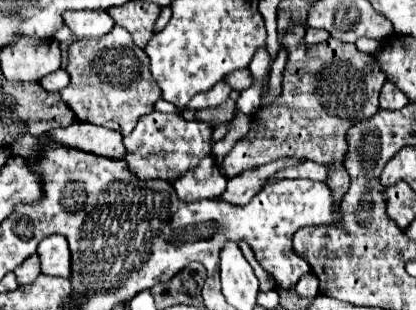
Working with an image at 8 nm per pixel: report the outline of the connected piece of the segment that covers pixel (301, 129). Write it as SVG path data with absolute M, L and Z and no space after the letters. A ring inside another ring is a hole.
M293 27L285 35L285 47L289 51L289 59L287 59L285 73L283 73L283 93L277 99L277 103L273 103L273 107L251 115L251 129L225 155L223 171L229 177L235 177L239 175L239 171L265 165L279 157L303 155L305 159L333 167L326 183L333 193L333 198L340 204L350 186L350 177L341 163L341 157L343 157L341 153L347 151L345 135L349 127L361 121L361 115L363 119L369 119L371 115L379 111L377 99L385 83L385 75L381 75L381 71L373 71L371 55L361 53L353 43L341 43L337 39L329 39L327 43L319 43L319 45L303 45L303 39L305 39L305 27Z

